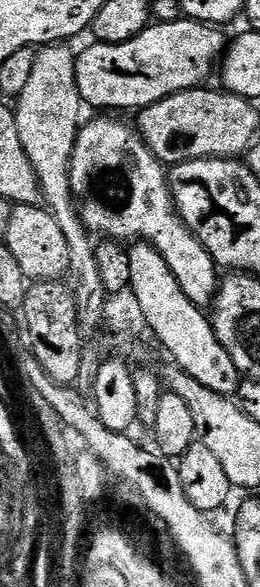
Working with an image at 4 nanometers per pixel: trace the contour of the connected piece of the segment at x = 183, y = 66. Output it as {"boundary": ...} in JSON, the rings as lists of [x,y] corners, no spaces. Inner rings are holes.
{"boundary":[[[181,17],[174,23],[155,22],[132,37],[132,41],[91,42],[91,47],[77,52],[74,61],[76,89],[80,89],[87,108],[99,107],[102,113],[134,113],[164,97],[193,91],[203,86],[213,71],[215,74],[216,64],[223,58],[228,38],[222,31],[225,30],[221,26]]]}

